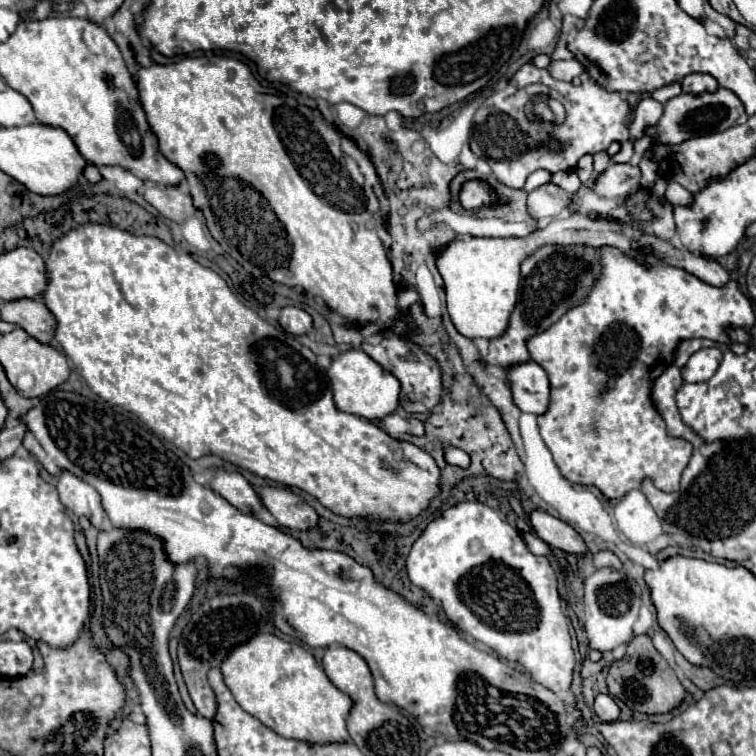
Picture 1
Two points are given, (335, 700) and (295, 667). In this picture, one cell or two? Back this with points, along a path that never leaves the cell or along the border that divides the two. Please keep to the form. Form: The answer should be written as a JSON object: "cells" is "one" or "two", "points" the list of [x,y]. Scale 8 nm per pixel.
{"cells":"one","points":[[300,664]]}

